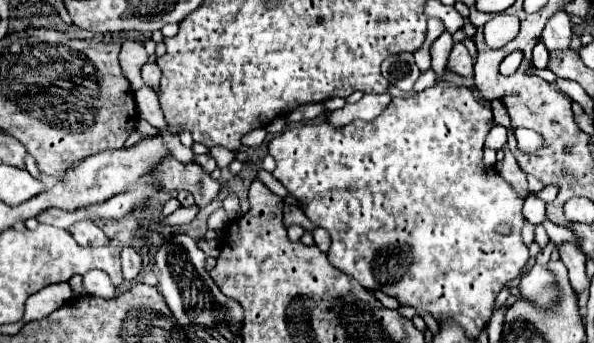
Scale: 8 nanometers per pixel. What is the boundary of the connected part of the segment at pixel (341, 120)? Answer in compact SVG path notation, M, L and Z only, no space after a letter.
M387 93L381 94L364 94L363 98L355 104L345 104L343 108L331 112L329 122L339 128L349 124L351 120L375 120L385 108L387 108L391 97Z

